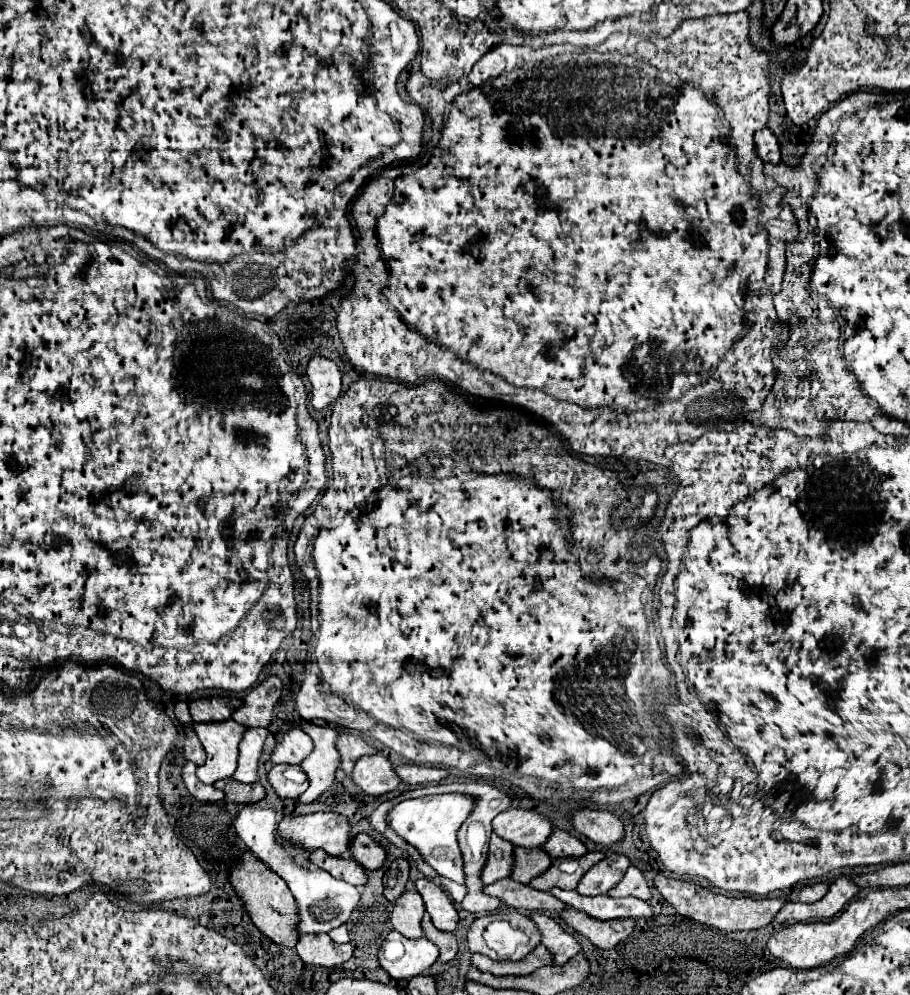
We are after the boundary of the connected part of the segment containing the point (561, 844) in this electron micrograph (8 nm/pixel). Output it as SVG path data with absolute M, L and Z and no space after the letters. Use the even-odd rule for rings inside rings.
M554 831L546 843L542 845L542 849L552 857L552 859L560 859L560 857L582 857L588 849L584 847L584 843L576 837L572 837L566 831Z

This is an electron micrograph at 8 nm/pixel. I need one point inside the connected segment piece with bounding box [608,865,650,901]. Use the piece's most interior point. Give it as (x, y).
(633, 884)

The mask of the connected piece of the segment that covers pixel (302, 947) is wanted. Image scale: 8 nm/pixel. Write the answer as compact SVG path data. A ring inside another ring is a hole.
M326 933L300 935L296 943L296 953L308 965L336 967L352 957L352 945L350 943L338 945Z

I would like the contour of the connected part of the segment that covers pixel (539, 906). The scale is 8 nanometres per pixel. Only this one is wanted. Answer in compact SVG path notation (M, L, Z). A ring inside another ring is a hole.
M502 879L492 885L484 885L484 893L500 899L502 903L520 911L560 911L564 903L544 891L536 891L528 885L520 885L512 879Z

